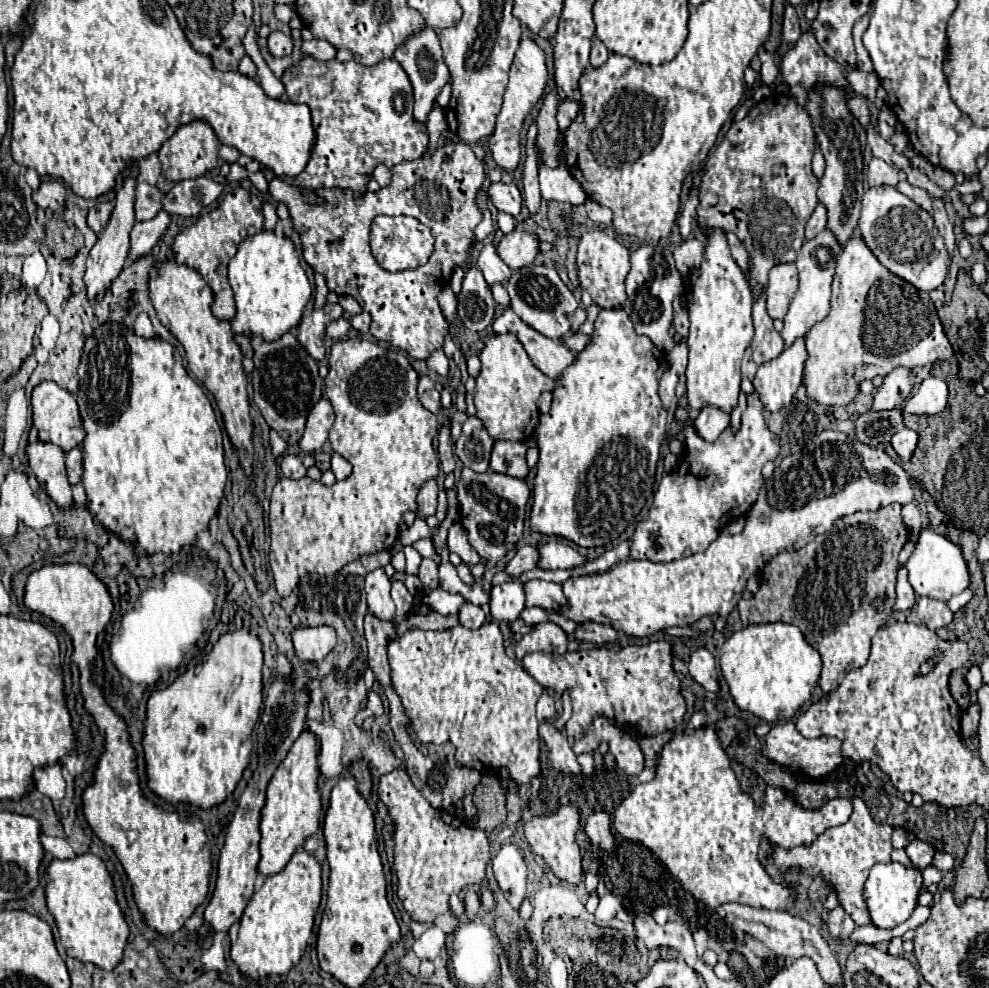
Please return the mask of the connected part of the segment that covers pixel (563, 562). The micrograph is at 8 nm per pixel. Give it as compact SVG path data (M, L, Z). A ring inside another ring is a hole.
M543 544L543 546L539 546L537 568L565 570L565 568L581 566L583 562L585 562L585 558L569 544Z

